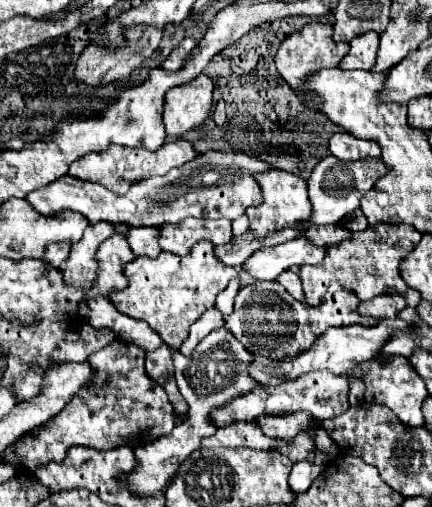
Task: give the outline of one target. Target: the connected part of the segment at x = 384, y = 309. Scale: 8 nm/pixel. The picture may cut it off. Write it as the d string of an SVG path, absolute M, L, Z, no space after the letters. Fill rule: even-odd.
M383 294L381 298L371 298L369 302L359 304L359 314L361 316L373 316L373 318L395 318L399 310L407 306L405 298L399 294Z

